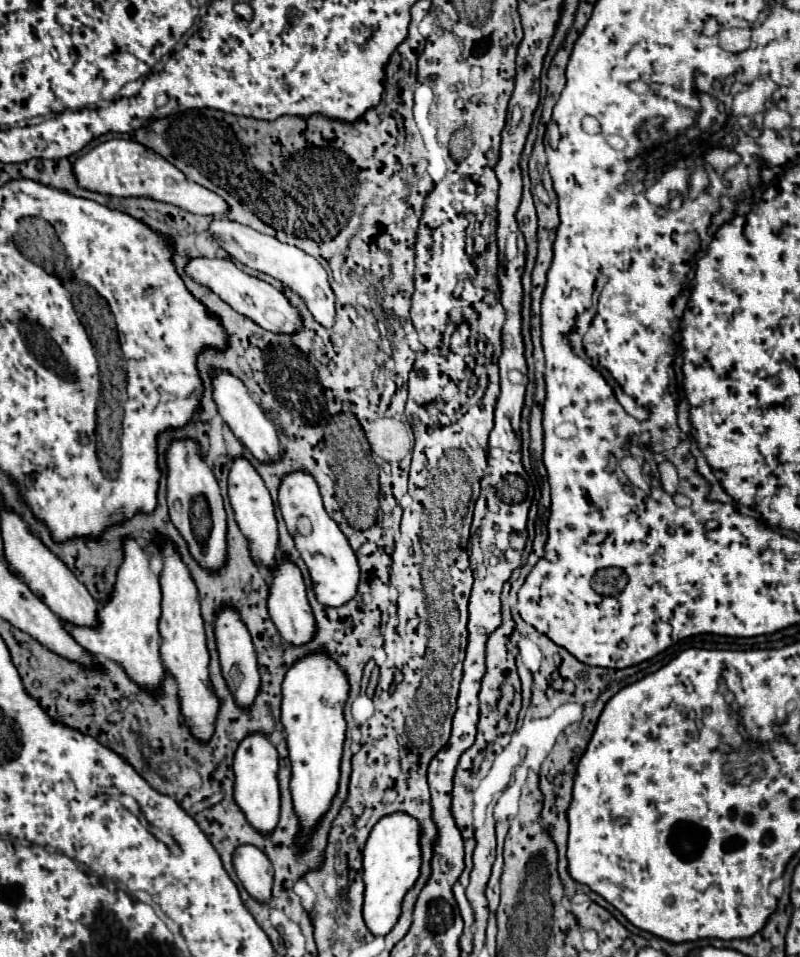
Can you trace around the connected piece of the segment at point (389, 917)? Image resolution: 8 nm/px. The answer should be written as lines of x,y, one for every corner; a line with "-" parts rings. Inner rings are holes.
405,813
385,815
371,831
363,849
363,883
365,903
363,919
373,937
385,937
399,919
401,901
405,891
413,887
419,877
421,851
419,851
419,827
417,821

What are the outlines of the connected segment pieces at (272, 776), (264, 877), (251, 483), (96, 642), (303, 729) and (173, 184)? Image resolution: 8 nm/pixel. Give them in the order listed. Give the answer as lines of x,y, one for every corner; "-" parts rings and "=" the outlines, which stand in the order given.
255,731
249,733
237,747
235,751
235,761
233,761
233,771
235,771
235,801
257,827
257,831
273,831
279,819
279,783
277,783
277,749
271,743
269,735
=
241,845
233,853
233,867
241,885
253,899
261,903
271,897
273,877
269,875
269,865
271,861
267,859
267,855
253,845
=
235,457
231,461
229,469
229,499
235,511
235,521
241,527
241,531
247,535
251,543
251,555
257,561
259,567
271,569
275,565
275,557
279,553
279,535
277,535
277,521
273,513
273,501
271,495
257,473
257,469
251,465
249,459
245,457
=
131,537
123,539
123,561
117,569
117,581
111,595
97,611
97,625
79,627
63,621
63,629
89,653
117,661
125,673
145,689
157,689
163,683
163,665
159,657
159,615
161,615
159,579
149,569
149,555
=
313,651
305,657
297,659
291,669
287,671
283,679
283,703
281,703
281,723
285,727
285,739
289,747
289,759
293,767
291,775
291,795
297,815
301,815
301,835
299,845
303,845
305,837
313,831
317,821
323,817
323,813
329,809
331,799
337,793
339,783
339,763
343,753
343,741
345,741
345,717
343,707
349,697
349,681
343,671
343,667
327,653
327,651
=
111,139
105,143
99,143
93,147
89,153
81,155
73,163
73,175
79,183
79,187
103,193
103,195
113,195
113,197
147,197
155,199
161,203
171,203
177,205
185,211
199,213
199,215
219,215
223,217
227,207
225,201
219,195
213,195
213,191
187,181
177,167
171,163
165,163
152,149
146,148
137,141
127,141
127,139

